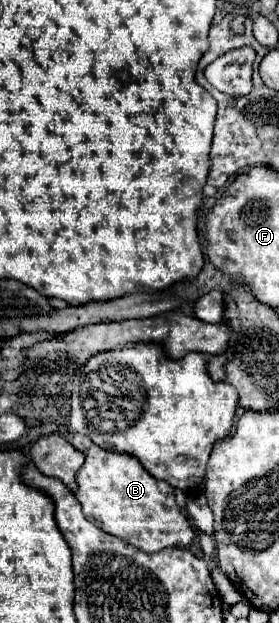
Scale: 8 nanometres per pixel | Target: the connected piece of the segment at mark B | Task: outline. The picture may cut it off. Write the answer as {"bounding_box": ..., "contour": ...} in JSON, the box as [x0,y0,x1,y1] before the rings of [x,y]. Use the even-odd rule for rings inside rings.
{"bounding_box":[69,434,195,552],"contour":[[[73,434],[69,440],[85,454],[85,464],[77,474],[75,498],[89,522],[143,552],[159,552],[169,546],[189,546],[195,533],[175,502],[175,490],[167,482],[155,480],[139,460],[129,454],[107,452],[81,434]]]}

